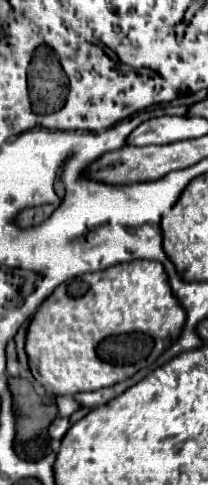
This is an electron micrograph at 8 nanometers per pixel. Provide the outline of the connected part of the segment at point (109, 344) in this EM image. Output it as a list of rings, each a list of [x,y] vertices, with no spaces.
[[[131,260],[59,284],[31,318],[25,336],[25,352],[31,366],[35,366],[37,380],[47,392],[55,396],[73,396],[113,386],[131,378],[139,368],[153,364],[173,344],[173,340],[177,340],[183,322],[185,310],[173,296],[161,264],[153,260]]]

